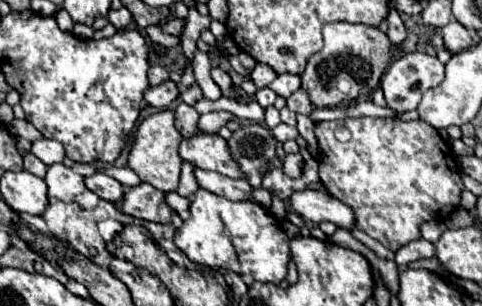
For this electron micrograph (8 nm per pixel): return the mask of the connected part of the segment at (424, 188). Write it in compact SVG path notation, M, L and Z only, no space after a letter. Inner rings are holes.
M348 118L316 124L316 140L320 148L320 180L326 190L344 202L356 216L356 228L382 242L396 252L412 240L420 238L420 226L428 220L444 222L448 214L460 208L460 192L464 190L460 166L452 148L444 142L436 128L424 126L420 120L400 122L390 118ZM338 126L350 130L350 140L340 142L334 136Z

